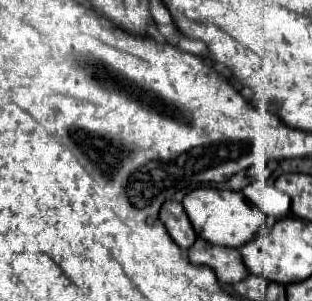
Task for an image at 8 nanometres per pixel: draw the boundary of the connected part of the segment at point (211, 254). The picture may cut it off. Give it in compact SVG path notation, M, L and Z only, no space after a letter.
M196 239L192 249L188 249L188 259L194 265L210 267L216 273L220 283L232 285L242 281L248 275L248 269L244 269L238 249L226 249L202 239Z

